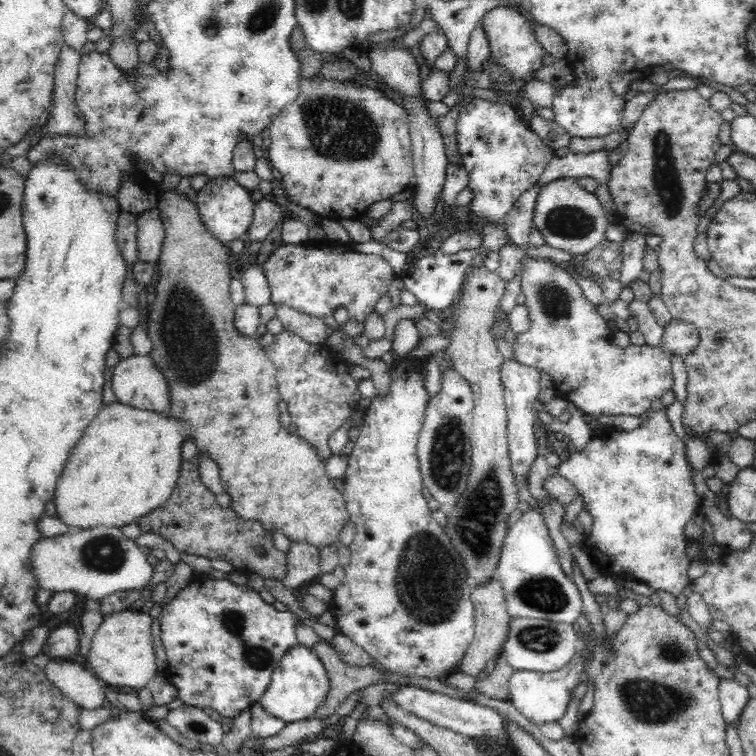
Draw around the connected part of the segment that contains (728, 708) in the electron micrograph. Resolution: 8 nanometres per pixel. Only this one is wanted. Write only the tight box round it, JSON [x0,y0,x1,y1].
[718,678,750,728]

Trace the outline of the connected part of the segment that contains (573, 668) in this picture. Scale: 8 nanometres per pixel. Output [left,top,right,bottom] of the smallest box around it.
[510,654,584,726]

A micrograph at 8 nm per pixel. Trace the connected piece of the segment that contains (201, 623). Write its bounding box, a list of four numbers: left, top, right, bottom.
[160,574,300,720]

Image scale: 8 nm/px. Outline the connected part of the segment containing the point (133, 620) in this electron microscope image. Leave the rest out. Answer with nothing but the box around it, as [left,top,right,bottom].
[86,612,158,692]

